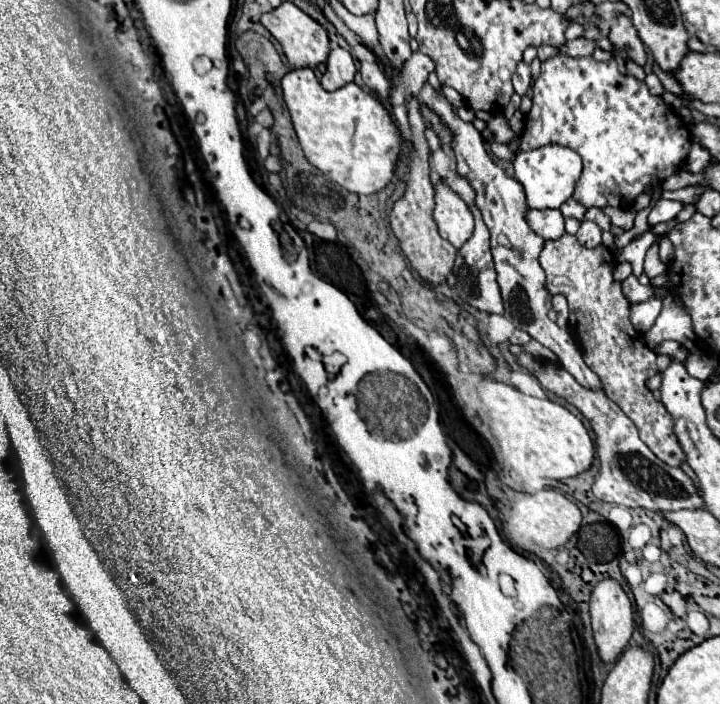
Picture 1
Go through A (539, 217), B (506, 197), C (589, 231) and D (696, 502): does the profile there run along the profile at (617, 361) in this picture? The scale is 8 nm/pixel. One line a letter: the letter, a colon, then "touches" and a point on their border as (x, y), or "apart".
A: touches (556, 238)
B: touches (584, 360)
C: touches (584, 245)
D: touches (638, 431)

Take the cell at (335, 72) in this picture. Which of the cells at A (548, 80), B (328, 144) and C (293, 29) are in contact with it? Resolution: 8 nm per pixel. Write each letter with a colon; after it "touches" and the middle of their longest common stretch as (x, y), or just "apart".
A: apart
B: touches (335, 89)
C: touches (328, 55)

